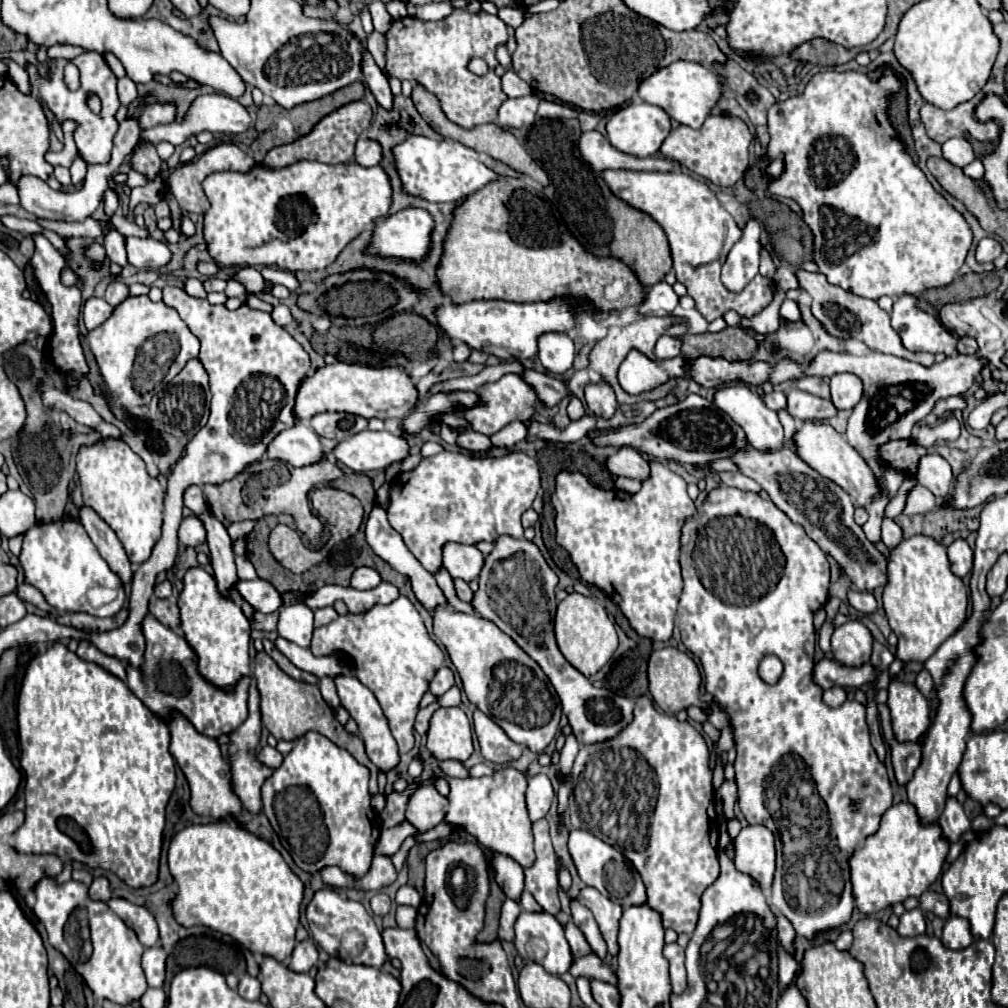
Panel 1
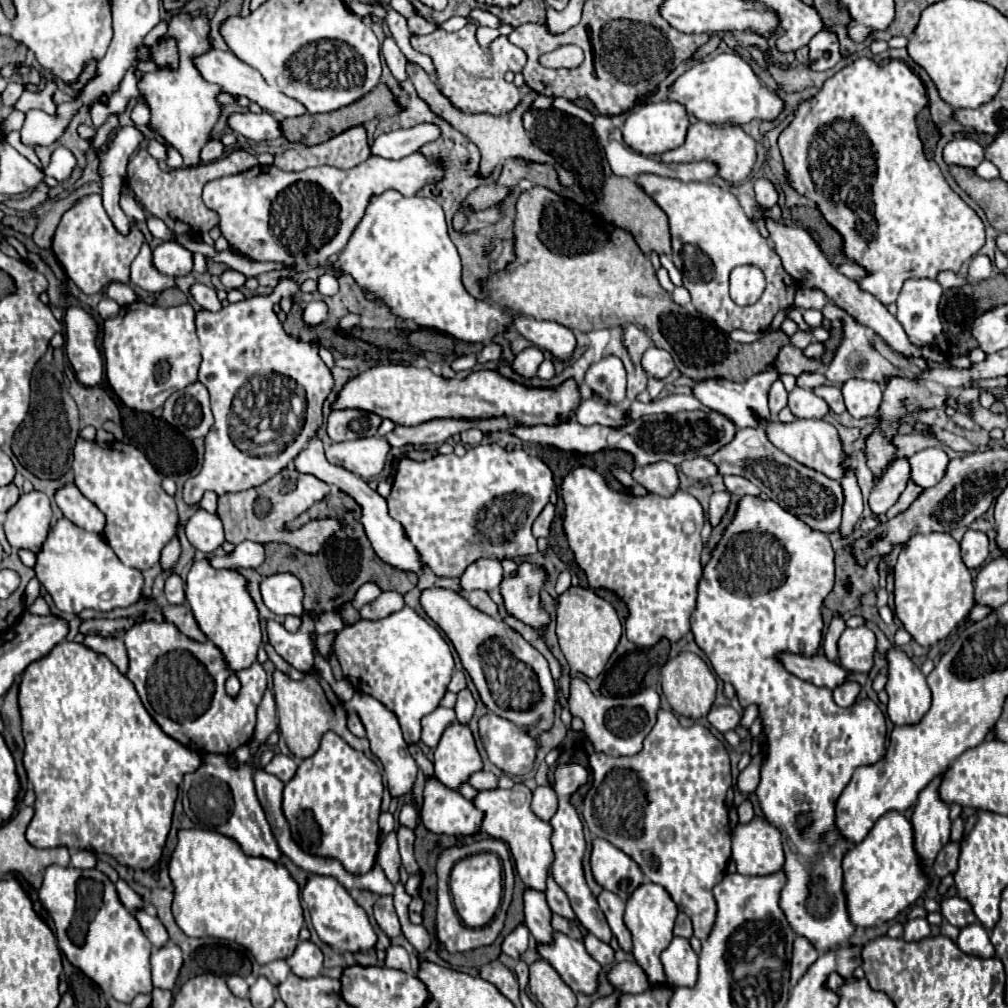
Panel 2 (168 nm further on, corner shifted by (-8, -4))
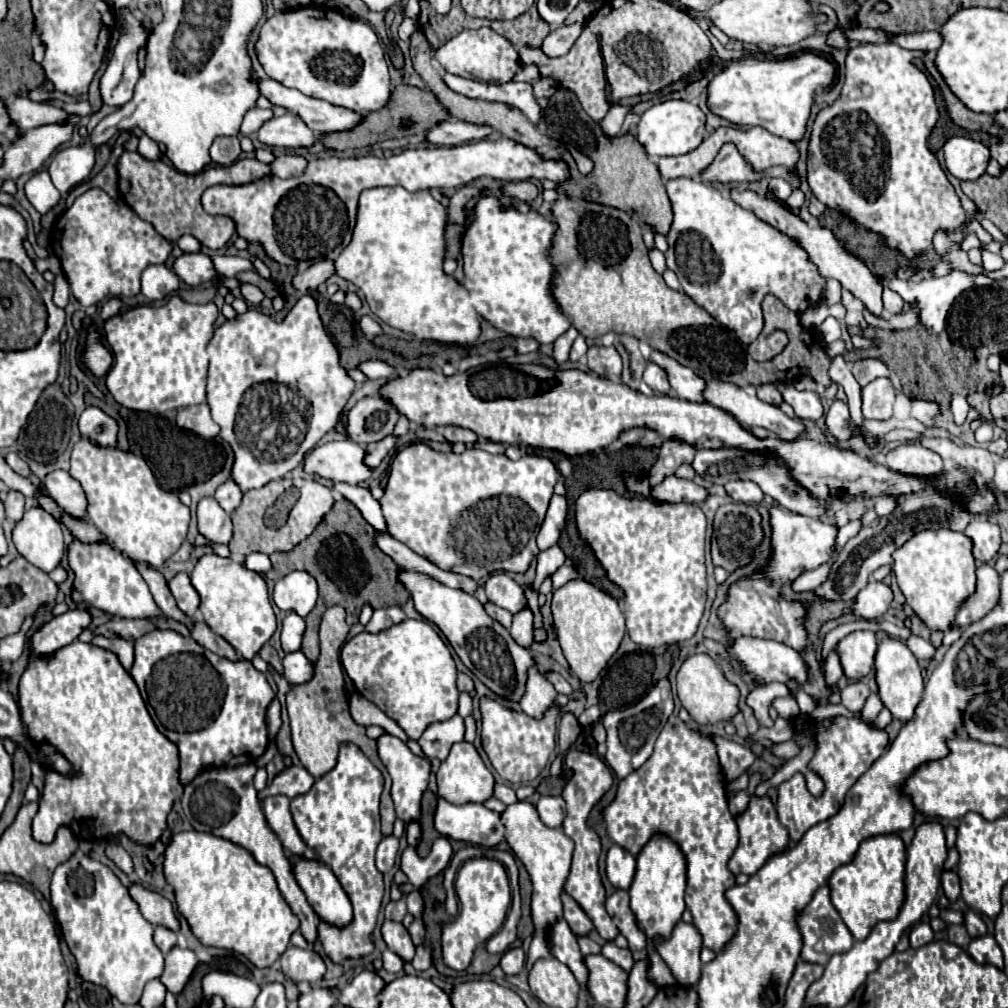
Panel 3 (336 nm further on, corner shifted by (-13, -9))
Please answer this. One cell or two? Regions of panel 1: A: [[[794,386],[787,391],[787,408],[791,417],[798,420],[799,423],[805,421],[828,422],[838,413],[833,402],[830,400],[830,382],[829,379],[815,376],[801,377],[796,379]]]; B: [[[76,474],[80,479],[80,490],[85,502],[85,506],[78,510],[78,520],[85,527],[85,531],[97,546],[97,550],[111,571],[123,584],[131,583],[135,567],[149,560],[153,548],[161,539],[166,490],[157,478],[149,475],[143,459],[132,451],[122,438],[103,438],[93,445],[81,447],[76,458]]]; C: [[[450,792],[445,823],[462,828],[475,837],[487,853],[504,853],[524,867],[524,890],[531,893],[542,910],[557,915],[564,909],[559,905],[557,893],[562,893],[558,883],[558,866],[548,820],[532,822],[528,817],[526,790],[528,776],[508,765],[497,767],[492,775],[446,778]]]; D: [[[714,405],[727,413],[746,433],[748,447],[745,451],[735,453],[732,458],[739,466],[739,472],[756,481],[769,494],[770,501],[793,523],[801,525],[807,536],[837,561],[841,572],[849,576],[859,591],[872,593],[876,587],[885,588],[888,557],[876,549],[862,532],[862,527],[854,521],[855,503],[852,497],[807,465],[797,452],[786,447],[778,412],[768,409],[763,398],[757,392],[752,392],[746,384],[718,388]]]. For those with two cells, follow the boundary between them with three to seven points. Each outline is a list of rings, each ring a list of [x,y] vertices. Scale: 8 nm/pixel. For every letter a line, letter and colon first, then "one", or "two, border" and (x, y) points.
A: two, border (793, 387), (811, 394), (829, 400)
B: two, border (85, 506), (89, 506), (115, 533), (134, 567)
C: two, border (532, 822), (531, 835), (535, 858), (529, 865), (524, 867)
D: two, border (748, 444), (750, 443), (760, 451), (778, 451), (784, 444)

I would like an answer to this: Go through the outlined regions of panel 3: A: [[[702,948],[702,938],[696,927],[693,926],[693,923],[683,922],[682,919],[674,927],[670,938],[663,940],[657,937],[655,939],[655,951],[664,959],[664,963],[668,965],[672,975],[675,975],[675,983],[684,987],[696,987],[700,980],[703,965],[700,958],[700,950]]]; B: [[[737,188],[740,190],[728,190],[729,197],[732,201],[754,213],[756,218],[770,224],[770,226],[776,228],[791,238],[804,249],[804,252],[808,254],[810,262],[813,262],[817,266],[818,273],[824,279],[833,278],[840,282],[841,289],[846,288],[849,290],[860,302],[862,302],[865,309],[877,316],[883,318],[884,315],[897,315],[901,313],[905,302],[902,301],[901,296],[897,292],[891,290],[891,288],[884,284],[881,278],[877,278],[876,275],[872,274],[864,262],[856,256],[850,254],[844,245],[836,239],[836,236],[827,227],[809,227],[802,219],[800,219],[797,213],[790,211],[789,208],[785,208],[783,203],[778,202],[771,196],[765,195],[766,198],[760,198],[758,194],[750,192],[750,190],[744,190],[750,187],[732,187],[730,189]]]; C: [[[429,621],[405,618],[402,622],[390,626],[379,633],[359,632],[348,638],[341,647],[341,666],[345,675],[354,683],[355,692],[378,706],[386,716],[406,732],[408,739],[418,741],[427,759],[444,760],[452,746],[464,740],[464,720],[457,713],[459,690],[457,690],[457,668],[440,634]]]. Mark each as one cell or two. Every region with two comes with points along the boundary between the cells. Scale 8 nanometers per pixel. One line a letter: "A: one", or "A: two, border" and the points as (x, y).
A: one
B: two, border (884, 284), (881, 292), (884, 314)
C: two, border (456, 713), (446, 719), (434, 721), (423, 731), (418, 740)

